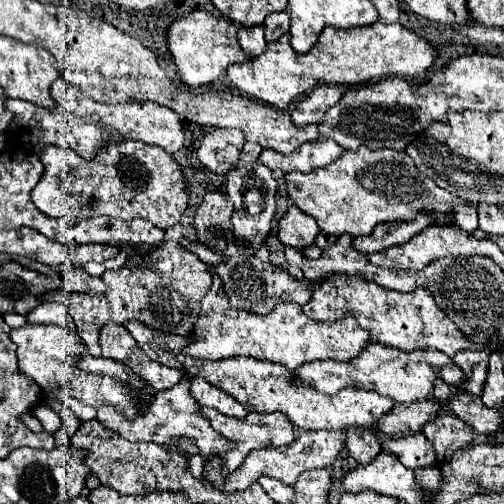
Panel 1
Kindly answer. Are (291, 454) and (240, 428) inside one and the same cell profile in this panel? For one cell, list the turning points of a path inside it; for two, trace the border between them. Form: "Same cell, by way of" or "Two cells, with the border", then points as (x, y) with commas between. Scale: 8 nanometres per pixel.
Two cells, with the border (219, 455), (223, 474), (227, 475), (234, 472), (243, 463), (249, 452), (266, 447), (286, 446), (291, 444), (296, 438)

